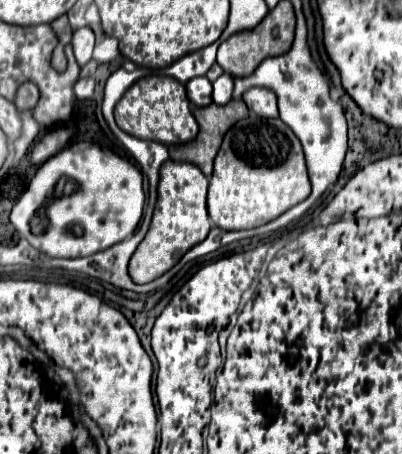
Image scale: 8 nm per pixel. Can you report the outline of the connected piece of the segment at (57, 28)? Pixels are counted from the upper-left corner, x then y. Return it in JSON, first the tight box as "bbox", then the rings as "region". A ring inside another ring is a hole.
{"bbox":[50,16,72,46],"region":[[[60,16],[60,18],[58,18],[58,20],[54,20],[50,26],[52,26],[52,30],[56,32],[58,42],[60,42],[62,46],[70,44],[70,40],[72,40],[72,28],[70,28],[70,24],[68,24],[68,18],[66,18],[66,16]]]}

